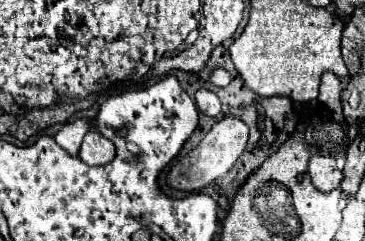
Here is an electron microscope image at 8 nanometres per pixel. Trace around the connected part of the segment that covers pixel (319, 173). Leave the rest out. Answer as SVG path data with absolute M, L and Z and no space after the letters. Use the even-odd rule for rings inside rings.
M321 154L311 156L309 174L311 174L315 188L321 192L329 192L329 190L339 188L341 180L343 180L343 172L337 168L335 160L331 156L321 156Z

